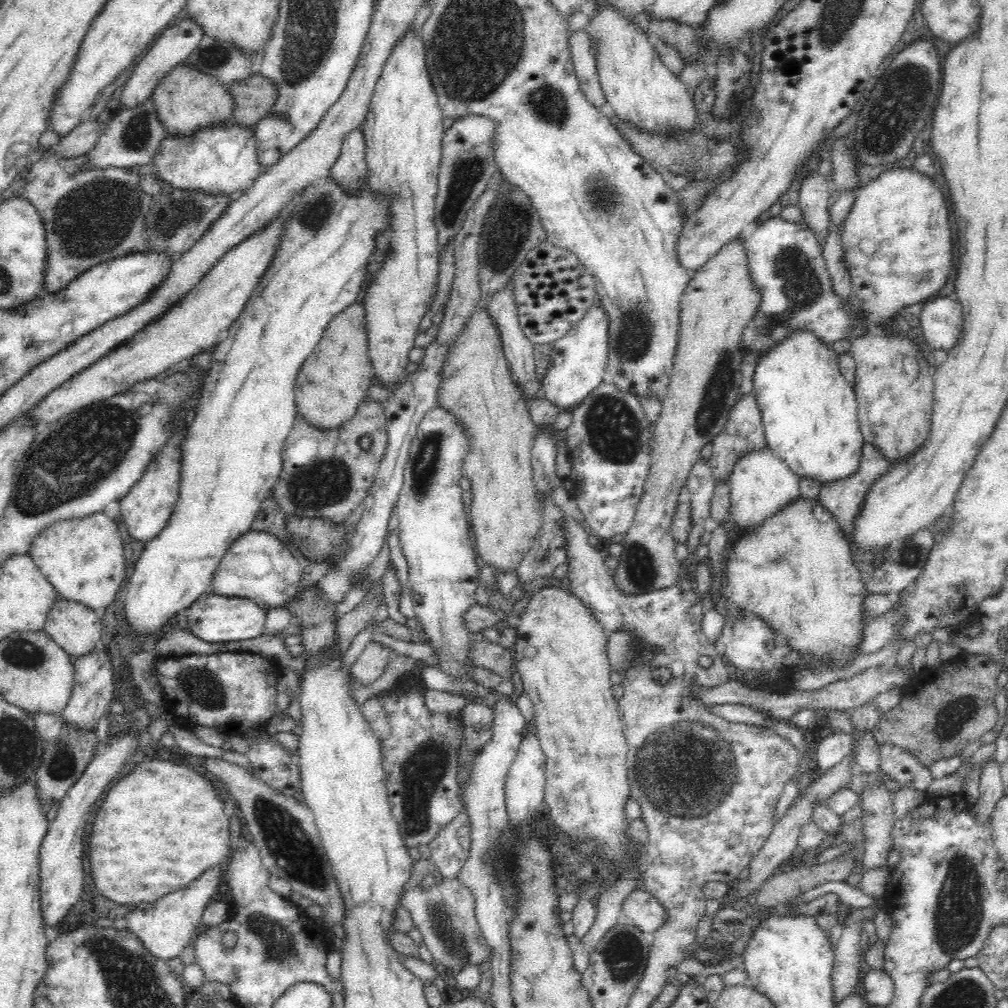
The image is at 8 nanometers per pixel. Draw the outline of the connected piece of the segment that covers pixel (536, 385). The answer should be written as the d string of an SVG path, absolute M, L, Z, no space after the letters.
M511 278L504 284L504 288L498 290L488 302L484 309L488 311L490 319L494 321L494 326L498 329L502 352L510 366L511 375L522 385L522 389L528 393L528 397L541 395L541 382L537 382L535 376L535 361L533 357L533 343L526 338L522 327L519 325L516 301L514 300L513 286Z

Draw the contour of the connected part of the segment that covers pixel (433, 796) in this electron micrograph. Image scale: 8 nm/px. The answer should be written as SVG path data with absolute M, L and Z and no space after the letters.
M409 674L400 677L399 681L391 689L378 694L383 702L391 730L390 736L381 744L381 763L385 770L391 813L398 823L400 837L402 837L407 851L411 848L417 848L417 850L419 850L422 846L429 846L430 842L438 836L438 833L440 833L443 828L446 828L446 825L459 814L460 810L462 810L462 799L460 799L460 787L458 787L458 779L456 779L458 776L456 776L456 772L458 772L458 746L460 746L460 744L462 744L462 740L464 740L464 737L462 737L464 730L460 729L460 725L458 725L458 721L456 721L456 719L450 719L450 715L453 714L432 713L428 711L428 707L426 707L424 703L424 695L420 695L418 690L421 690L422 692L425 692L426 690L428 692L420 678L413 677Z

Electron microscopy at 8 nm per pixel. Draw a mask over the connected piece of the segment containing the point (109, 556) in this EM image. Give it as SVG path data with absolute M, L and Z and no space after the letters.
M102 513L55 522L32 541L29 554L40 573L54 587L58 598L78 602L101 614L115 601L129 573L130 567L122 554L124 533L118 529L120 526L121 523L114 515L108 518Z

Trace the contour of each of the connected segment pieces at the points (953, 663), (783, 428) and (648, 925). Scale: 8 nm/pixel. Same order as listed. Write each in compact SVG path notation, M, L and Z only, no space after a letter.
M962 652L938 667L926 667L903 688L901 701L880 717L872 730L878 746L892 744L909 750L925 767L934 760L959 755L984 732L996 726L996 678L1002 666L986 654Z
M798 328L757 358L753 378L752 394L762 416L768 449L774 456L781 458L794 474L799 477L807 476L818 482L834 482L852 476L858 470L864 442L857 419L857 399L853 385L842 377L838 355L815 332Z
M636 890L624 900L622 916L641 932L650 934L656 934L668 920L660 900L645 890Z

